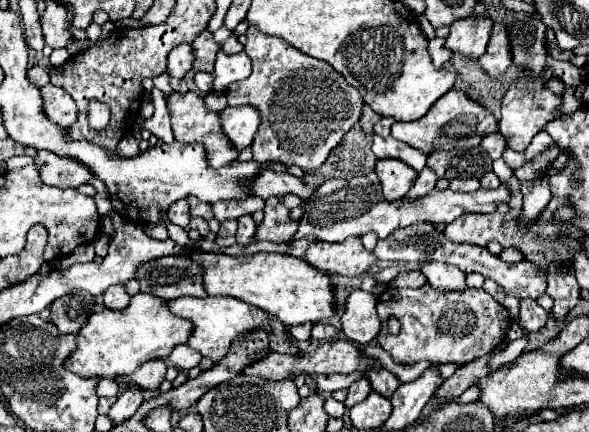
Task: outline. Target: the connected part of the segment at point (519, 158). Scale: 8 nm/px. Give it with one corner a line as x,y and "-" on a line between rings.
510,148
504,151
502,158
513,170
519,169
527,162
523,152
516,152

